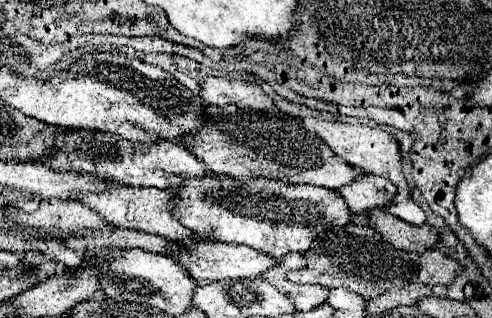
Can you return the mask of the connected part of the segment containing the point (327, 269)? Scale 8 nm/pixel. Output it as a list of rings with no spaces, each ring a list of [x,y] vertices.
[[[348,223],[340,229],[330,229],[328,233],[322,233],[312,243],[312,249],[304,253],[304,259],[306,267],[296,273],[288,273],[290,281],[320,283],[330,289],[344,287],[368,299],[374,299],[392,287],[412,283],[418,277],[418,255],[388,245],[388,241],[384,241],[382,235],[368,225]]]

